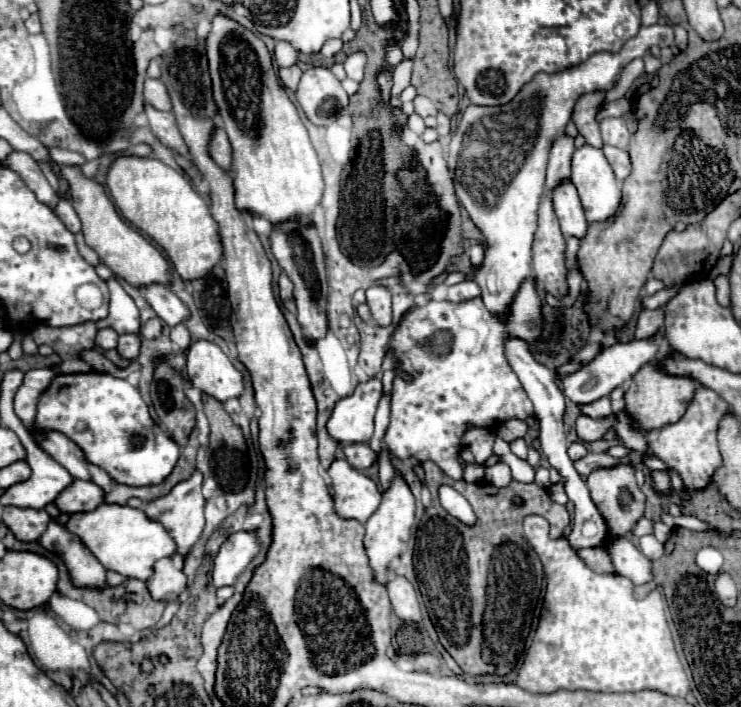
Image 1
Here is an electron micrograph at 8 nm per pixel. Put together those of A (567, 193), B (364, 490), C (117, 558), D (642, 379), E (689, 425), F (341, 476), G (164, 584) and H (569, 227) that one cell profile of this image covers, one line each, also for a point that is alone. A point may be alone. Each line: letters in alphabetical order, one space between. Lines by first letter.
A H
B F
C
D
E
G

